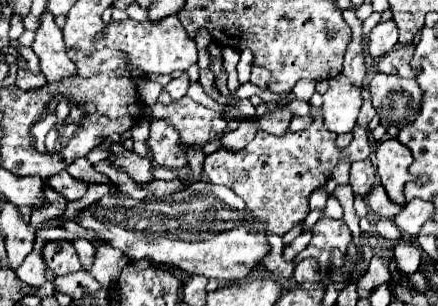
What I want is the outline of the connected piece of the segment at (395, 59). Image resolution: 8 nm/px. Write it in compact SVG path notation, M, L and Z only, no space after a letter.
M397 45L393 51L379 59L377 69L381 73L395 73L399 77L415 77L415 71L411 67L413 53L415 53L413 45Z

